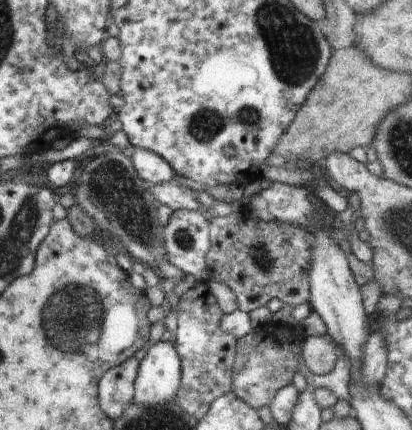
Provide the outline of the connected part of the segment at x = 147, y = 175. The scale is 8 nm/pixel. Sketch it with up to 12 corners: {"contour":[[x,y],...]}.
{"contour":[[136,148],[131,161],[149,184],[174,181],[173,168],[156,153]]}

